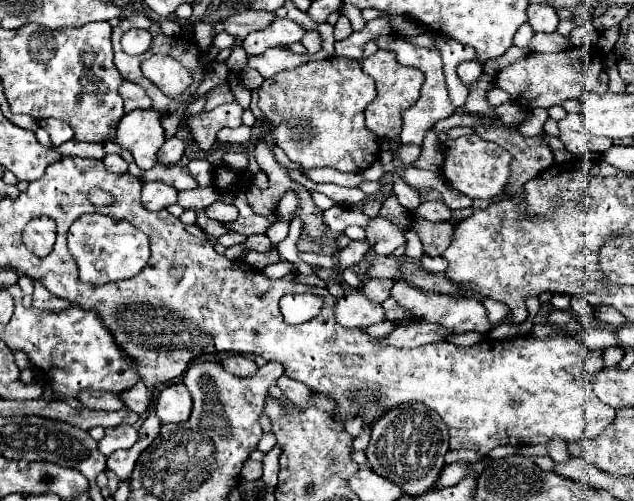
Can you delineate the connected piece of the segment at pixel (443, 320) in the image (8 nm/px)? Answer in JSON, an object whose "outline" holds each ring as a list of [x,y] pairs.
{"outline":[[[395,281],[391,289],[391,297],[399,303],[399,307],[405,307],[411,311],[415,319],[423,319],[427,323],[437,323],[445,327],[449,333],[467,333],[467,331],[477,331],[477,333],[487,333],[493,325],[487,319],[487,311],[479,299],[467,297],[467,299],[455,299],[455,297],[445,297],[445,295],[435,295],[421,291],[417,287],[411,287],[407,281]]]}

